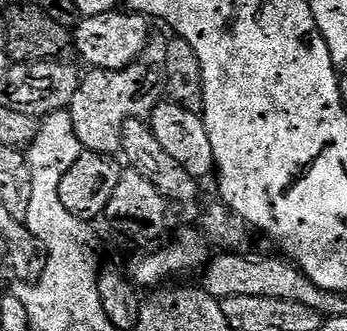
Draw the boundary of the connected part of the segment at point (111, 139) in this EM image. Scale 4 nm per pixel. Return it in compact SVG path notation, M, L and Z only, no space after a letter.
M154 34L150 38L141 56L133 63L121 68L118 71L90 70L80 80L78 91L74 95L67 108L71 121L75 125L75 137L79 137L82 148L87 151L94 151L100 155L110 157L116 156L120 152L120 133L124 122L129 118L148 120L148 117L158 103L162 102L165 95L165 66L167 65L167 45L169 39L166 36Z

